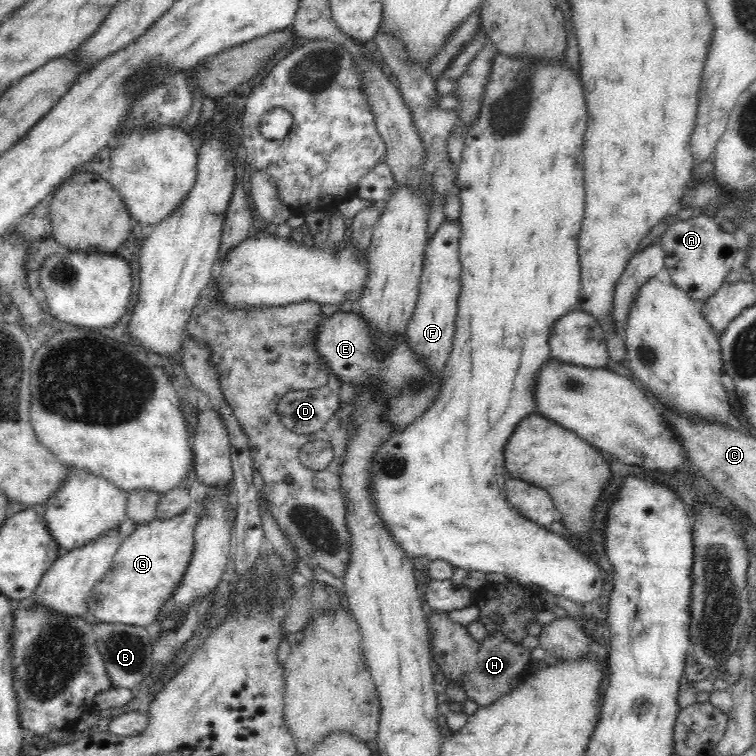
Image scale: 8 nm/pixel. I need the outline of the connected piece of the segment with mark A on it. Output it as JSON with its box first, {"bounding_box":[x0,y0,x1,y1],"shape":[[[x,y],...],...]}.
{"bounding_box":[661,215,743,304],"shape":[[[706,215],[676,221],[661,236],[661,245],[665,252],[664,272],[670,275],[677,288],[684,290],[698,304],[724,284],[732,268],[743,264],[742,250],[736,245],[734,235],[721,230],[718,221]]]}

